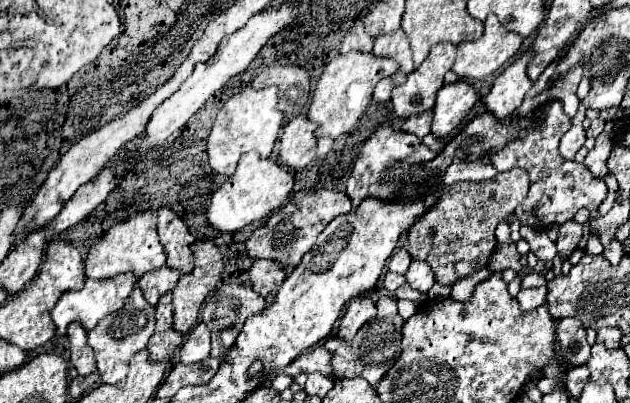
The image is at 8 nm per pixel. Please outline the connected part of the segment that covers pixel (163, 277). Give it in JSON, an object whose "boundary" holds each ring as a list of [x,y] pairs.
{"boundary":[[[162,267],[162,269],[156,269],[152,273],[146,273],[140,281],[138,281],[138,287],[142,289],[142,295],[144,299],[148,301],[148,305],[156,305],[158,299],[164,295],[164,293],[170,293],[174,287],[176,287],[176,281],[180,277],[180,271],[176,269],[170,269],[170,267]]]}

